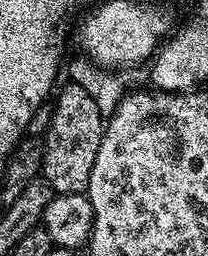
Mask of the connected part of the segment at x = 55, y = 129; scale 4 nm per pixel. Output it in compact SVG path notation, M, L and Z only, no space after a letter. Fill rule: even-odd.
M68 81L66 85L63 91L58 91L59 99L58 94L54 99L52 122L42 139L41 178L51 186L55 194L82 194L89 184L89 172L93 172L93 160L97 160L97 148L101 148L105 117L85 89L72 81Z

